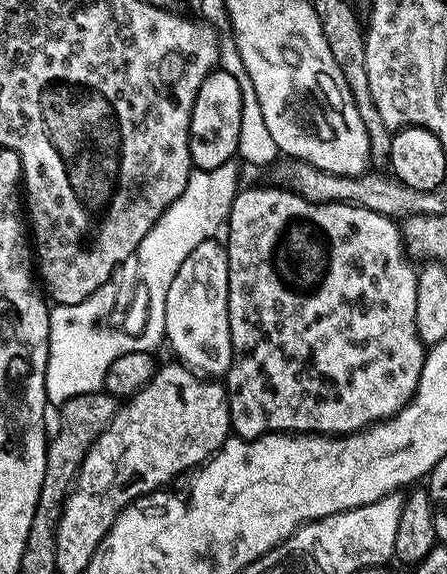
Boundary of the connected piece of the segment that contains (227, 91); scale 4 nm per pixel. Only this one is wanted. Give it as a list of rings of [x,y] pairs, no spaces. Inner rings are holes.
[[[216,69],[201,81],[191,114],[189,153],[192,168],[212,171],[236,158],[241,128],[242,95],[237,77]]]

